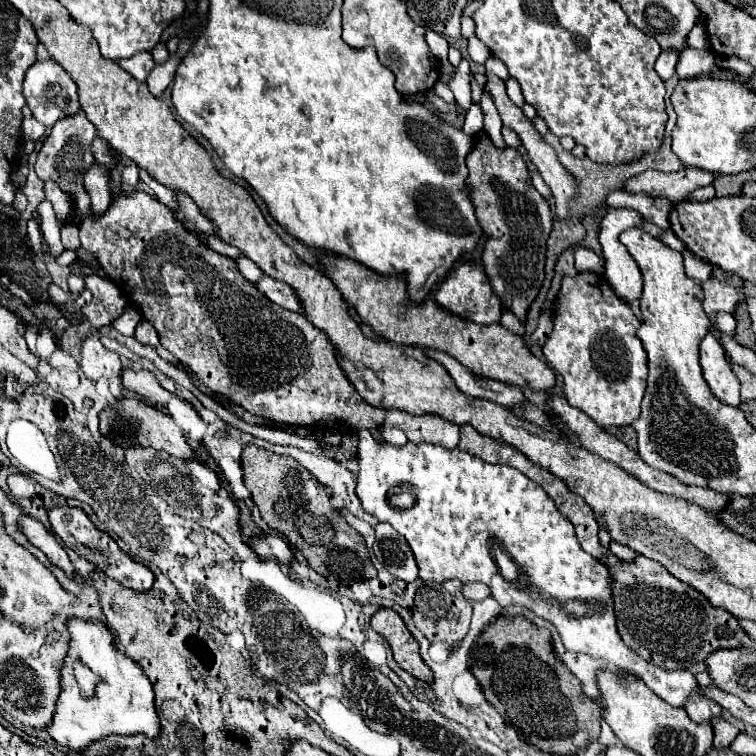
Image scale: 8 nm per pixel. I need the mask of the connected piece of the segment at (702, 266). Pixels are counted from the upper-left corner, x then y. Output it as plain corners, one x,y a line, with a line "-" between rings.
684,250
684,266
686,266
686,276
696,280
698,284
706,282
710,278
710,266
704,260
698,260
698,256
694,256
692,252

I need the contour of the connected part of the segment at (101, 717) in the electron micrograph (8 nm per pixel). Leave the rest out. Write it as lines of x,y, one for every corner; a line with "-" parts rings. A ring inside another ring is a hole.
68,618
66,620
70,644
68,644
68,656
64,662
64,670
60,670
60,700
56,704
56,716
52,716
52,724
48,724
48,734
58,742
72,750
84,750
90,742
100,740
108,734
146,734
148,738
154,738
160,732
158,714
154,706
154,692
150,686
150,680
144,676
140,664
132,660
124,650
114,646
114,632
96,618
-
76,664
86,664
94,674
102,678
100,684
96,684
96,696
94,698
82,698
80,696
80,684
74,678
-
132,702
132,716
120,716
120,708
124,704
130,708

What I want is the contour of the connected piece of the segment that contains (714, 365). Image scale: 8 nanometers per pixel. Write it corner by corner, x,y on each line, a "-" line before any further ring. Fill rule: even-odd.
708,334
700,344
700,366
702,366
702,376
708,382
710,392
714,392
720,402
738,408
740,382
736,374
732,372
730,362
726,362
722,346
716,342
712,334

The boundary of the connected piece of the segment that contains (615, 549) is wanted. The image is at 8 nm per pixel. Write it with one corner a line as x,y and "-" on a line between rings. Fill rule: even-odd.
612,542
610,544
610,552
618,558
618,560
624,560
624,562
630,562
630,560
636,560
636,552
618,544
618,542

